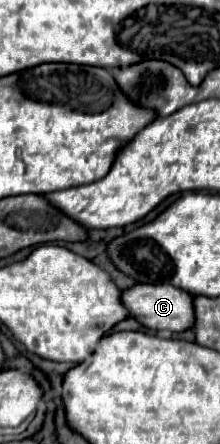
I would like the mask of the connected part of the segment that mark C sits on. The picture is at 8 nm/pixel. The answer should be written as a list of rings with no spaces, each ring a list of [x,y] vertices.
[[[150,283],[134,285],[134,287],[124,291],[122,299],[124,299],[126,309],[130,309],[130,315],[134,319],[138,319],[144,327],[150,327],[150,329],[156,329],[156,331],[168,329],[168,331],[174,331],[174,333],[180,333],[180,331],[194,327],[194,295],[186,293],[178,287],[150,285]]]

